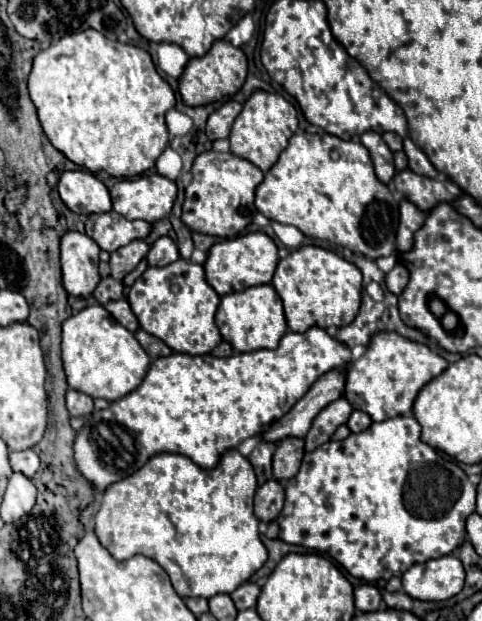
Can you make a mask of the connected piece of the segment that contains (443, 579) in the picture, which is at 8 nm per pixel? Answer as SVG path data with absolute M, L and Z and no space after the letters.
M443 555L419 565L413 565L401 577L409 597L419 601L445 601L463 589L465 571L455 555Z

